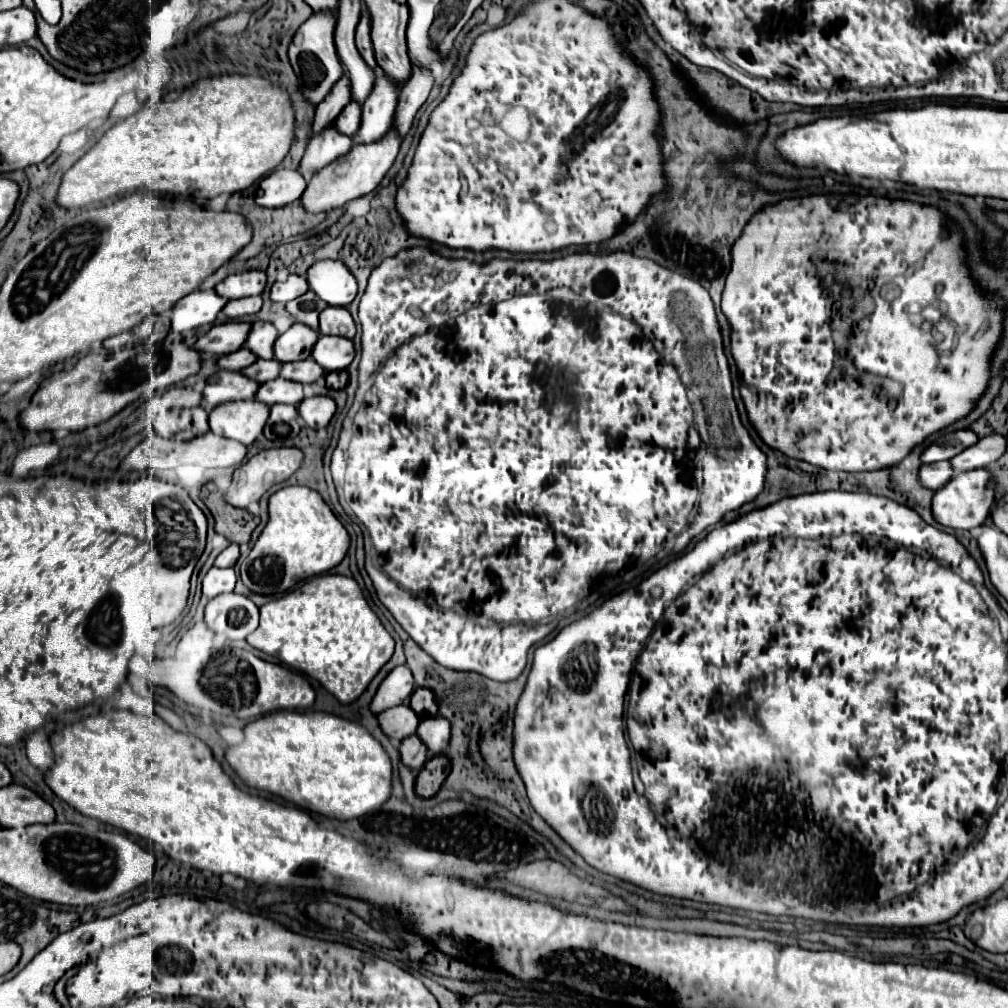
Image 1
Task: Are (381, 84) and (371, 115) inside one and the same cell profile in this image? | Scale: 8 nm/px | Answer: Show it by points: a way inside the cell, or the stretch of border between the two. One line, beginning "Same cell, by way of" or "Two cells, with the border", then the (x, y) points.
Same cell, by way of (377, 111), (372, 117)

